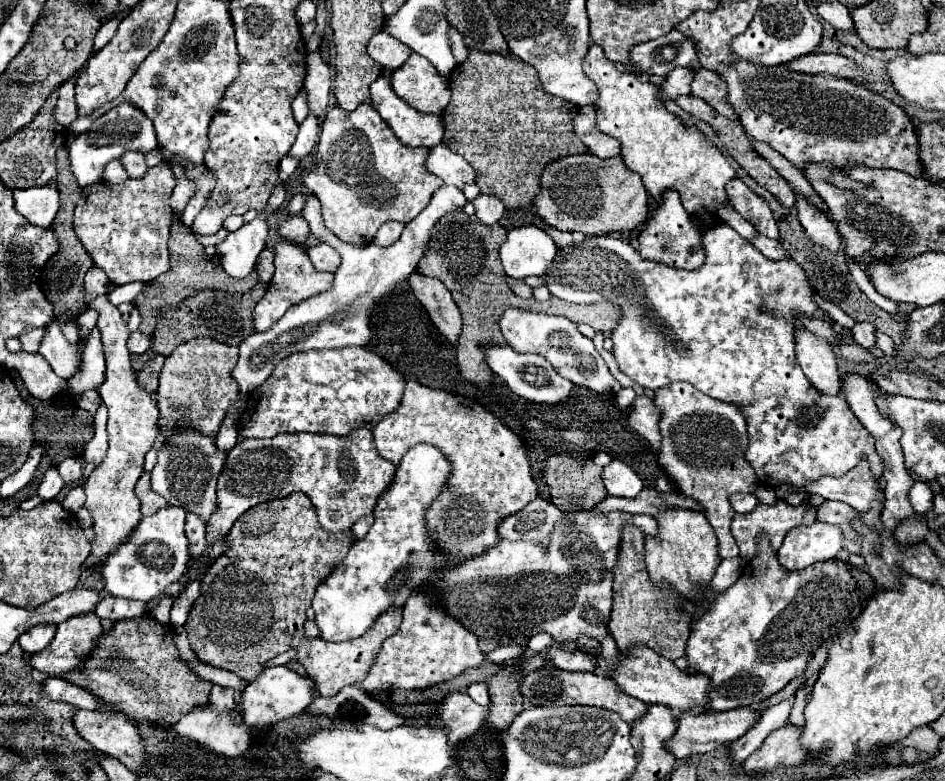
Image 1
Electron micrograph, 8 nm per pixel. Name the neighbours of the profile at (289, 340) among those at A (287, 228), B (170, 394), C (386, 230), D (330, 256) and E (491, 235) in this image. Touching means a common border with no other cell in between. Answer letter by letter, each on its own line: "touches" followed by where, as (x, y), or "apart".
A: touches (306, 222)
B: touches (232, 374)
C: touches (391, 243)
D: touches (336, 251)
E: touches (431, 235)

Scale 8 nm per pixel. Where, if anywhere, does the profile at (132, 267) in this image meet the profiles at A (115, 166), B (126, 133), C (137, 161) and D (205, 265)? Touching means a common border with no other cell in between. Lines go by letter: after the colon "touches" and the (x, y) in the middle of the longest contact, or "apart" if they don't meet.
A: touches (115, 183)
B: touches (92, 183)
C: touches (139, 177)
D: touches (167, 250)

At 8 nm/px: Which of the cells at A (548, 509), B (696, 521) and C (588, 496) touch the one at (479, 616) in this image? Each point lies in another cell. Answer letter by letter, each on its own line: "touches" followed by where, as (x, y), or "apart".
A: touches (534, 540)
B: touches (657, 528)
C: touches (579, 506)

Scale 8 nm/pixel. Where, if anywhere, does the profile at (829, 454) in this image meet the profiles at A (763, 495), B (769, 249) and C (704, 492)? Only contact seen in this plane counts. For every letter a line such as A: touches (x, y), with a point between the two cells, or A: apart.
A: touches (766, 487)
B: touches (765, 255)
C: touches (746, 433)

